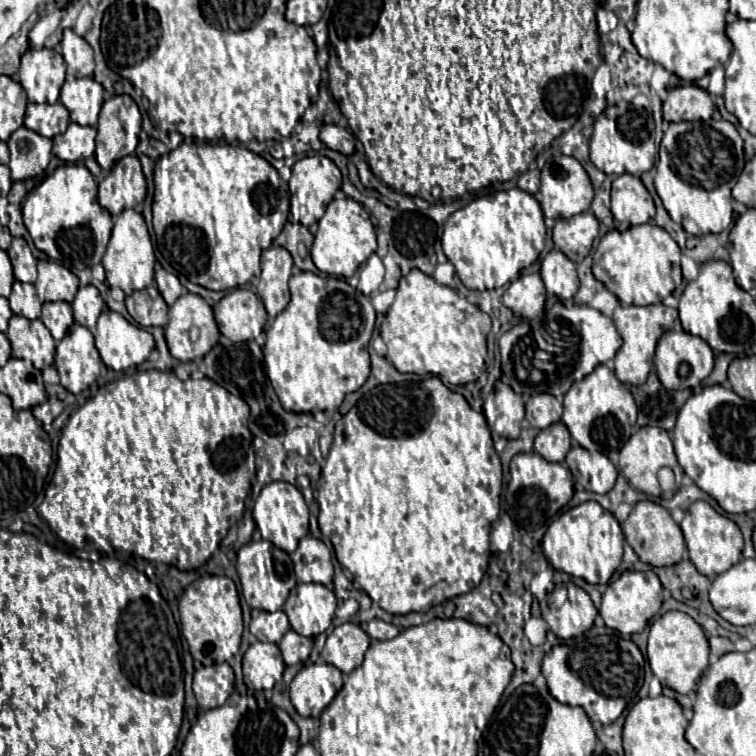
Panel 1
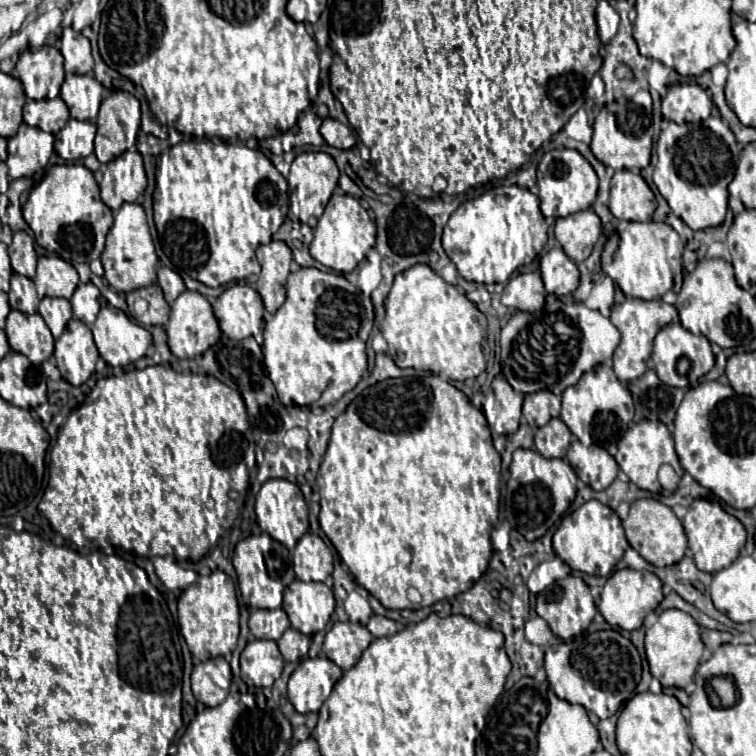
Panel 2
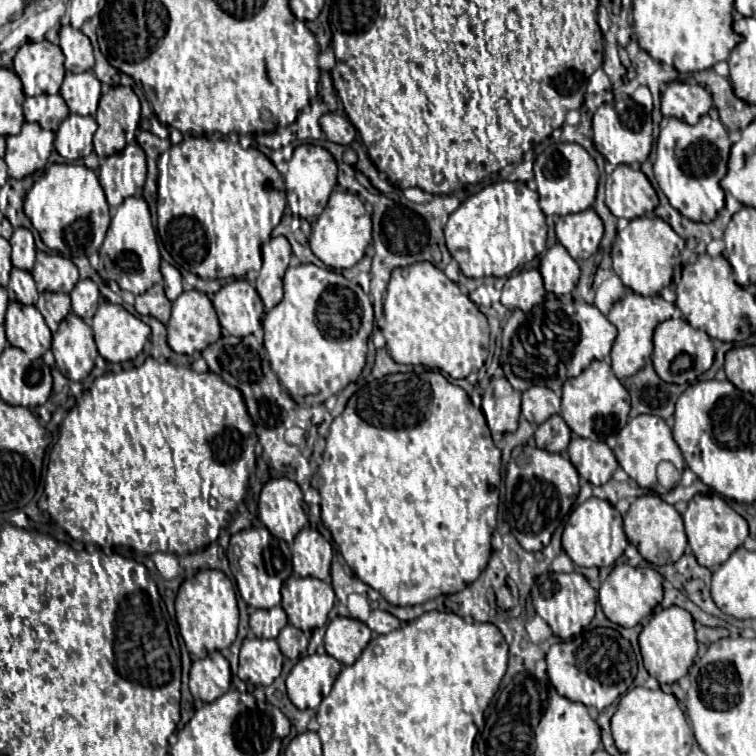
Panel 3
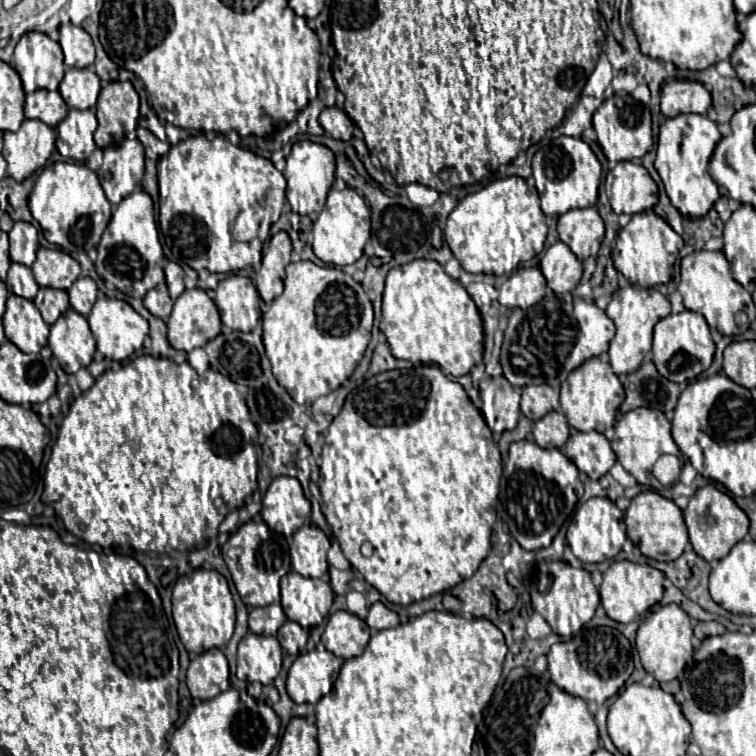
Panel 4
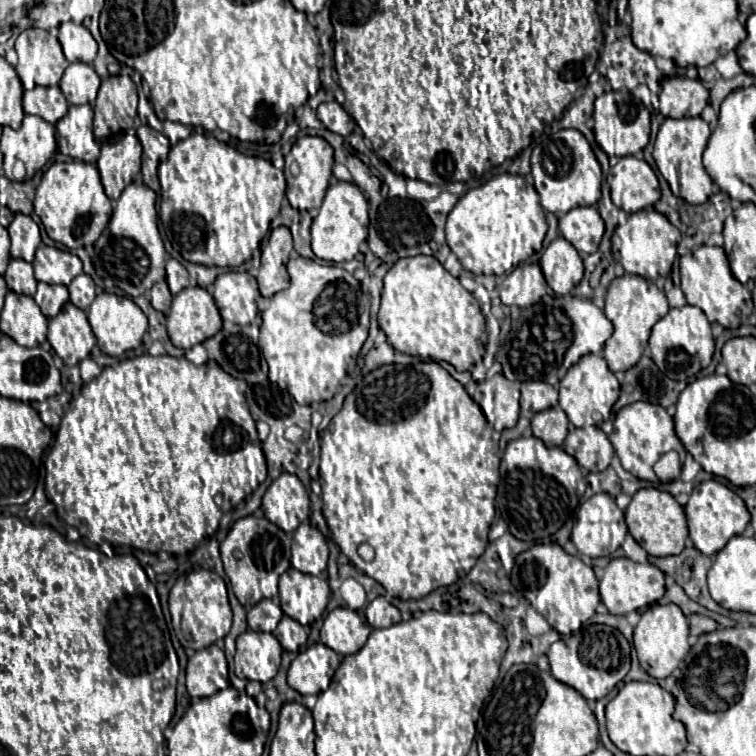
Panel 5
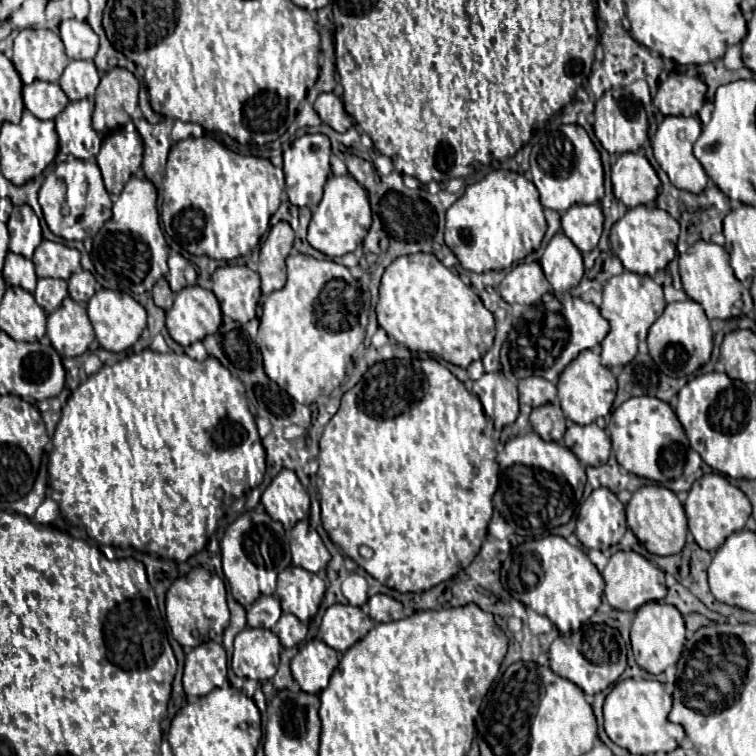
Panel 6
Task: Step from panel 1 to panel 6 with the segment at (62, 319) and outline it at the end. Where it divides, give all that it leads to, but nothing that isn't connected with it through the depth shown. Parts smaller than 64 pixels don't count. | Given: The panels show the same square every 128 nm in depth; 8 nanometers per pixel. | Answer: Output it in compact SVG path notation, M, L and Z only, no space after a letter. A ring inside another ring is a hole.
M42 278L38 280L38 286L34 290L36 302L44 308L44 312L52 314L62 300L68 296L68 286L64 280L54 280L54 278Z

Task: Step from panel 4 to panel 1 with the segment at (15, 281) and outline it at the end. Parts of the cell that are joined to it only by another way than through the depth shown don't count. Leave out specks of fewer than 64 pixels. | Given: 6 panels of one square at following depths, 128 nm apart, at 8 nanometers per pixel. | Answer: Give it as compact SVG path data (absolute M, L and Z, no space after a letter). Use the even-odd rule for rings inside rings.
M14 282L12 286L12 294L10 294L10 308L14 314L24 316L28 320L36 320L40 318L40 300L38 300L38 292L34 288L34 284L22 284L22 282Z

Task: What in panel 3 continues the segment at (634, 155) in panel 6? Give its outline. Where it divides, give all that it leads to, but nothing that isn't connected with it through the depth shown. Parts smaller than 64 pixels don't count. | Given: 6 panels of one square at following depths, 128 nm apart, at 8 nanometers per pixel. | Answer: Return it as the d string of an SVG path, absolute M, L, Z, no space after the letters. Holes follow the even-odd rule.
M618 166L606 180L606 206L616 218L650 216L658 206L658 196L642 170Z

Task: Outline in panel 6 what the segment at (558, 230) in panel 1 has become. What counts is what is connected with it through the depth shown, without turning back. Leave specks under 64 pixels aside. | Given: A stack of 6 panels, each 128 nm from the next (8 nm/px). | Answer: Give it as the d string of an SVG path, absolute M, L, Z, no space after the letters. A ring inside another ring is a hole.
M576 204L562 214L562 230L580 252L596 248L602 234L602 210L598 204Z

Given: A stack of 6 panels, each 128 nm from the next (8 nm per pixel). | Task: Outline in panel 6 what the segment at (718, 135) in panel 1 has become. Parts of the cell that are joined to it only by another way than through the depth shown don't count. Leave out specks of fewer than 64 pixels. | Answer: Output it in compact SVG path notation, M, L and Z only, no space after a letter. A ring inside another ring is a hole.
M666 116L664 122L658 126L656 136L652 140L654 158L660 164L660 168L668 174L670 182L676 188L692 192L692 194L704 192L704 188L708 184L708 176L706 176L702 164L692 154L692 146L698 140L700 134L702 134L702 122L696 116L690 116L690 118L684 118L684 116Z

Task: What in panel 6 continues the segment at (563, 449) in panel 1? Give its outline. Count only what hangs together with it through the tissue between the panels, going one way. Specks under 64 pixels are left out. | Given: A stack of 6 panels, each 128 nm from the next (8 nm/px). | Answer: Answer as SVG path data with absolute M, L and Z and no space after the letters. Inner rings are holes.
M544 404L534 408L530 414L530 424L534 432L546 442L560 442L566 432L566 418L562 414L560 404Z

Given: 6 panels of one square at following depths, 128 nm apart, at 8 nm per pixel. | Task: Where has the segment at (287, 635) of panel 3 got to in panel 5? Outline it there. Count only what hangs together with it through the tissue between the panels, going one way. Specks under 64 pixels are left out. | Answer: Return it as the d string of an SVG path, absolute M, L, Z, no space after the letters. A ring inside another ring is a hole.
M284 616L278 624L278 628L274 630L274 636L280 640L282 648L288 652L298 652L300 648L306 646L309 635L309 627L298 624L296 620Z

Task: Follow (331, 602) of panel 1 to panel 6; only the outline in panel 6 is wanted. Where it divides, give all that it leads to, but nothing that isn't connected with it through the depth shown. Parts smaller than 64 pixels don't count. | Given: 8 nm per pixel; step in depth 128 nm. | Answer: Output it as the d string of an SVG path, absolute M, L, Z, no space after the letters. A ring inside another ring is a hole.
M288 566L278 574L276 594L282 604L282 612L294 614L304 624L308 624L324 598L326 584L318 574L312 574L298 566Z

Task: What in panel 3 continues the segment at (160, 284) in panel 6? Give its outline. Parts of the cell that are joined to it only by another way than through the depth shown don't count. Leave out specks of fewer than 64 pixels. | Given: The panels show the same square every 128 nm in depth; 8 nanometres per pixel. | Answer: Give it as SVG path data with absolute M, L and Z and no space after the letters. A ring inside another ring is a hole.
M154 284L152 288L148 288L148 292L138 294L134 308L140 316L154 316L162 324L168 324L170 300L164 296L164 288L160 284Z

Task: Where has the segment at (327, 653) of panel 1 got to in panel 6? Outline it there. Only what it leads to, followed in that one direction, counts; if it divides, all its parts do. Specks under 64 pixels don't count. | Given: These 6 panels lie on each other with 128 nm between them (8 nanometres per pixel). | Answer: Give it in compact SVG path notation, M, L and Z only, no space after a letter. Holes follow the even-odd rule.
M334 604L326 610L320 626L320 638L336 652L346 652L374 628L374 620L356 606Z

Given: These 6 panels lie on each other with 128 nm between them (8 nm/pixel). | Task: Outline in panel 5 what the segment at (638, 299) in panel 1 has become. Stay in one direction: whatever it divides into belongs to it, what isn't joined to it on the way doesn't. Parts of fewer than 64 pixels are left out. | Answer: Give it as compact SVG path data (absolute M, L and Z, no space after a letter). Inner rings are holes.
M650 206L630 214L626 224L616 228L612 236L612 256L618 264L624 266L628 274L636 274L646 280L656 280L660 276L666 278L676 260L676 246L681 238L681 233L668 222L668 218L656 212L654 206Z

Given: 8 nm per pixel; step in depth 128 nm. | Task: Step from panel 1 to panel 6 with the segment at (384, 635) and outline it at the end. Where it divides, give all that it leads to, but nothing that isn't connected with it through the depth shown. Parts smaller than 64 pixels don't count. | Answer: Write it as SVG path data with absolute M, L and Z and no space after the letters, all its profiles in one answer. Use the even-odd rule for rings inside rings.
M376 594L368 600L368 616L374 622L392 622L392 620L404 618L404 612L398 600L384 594Z

